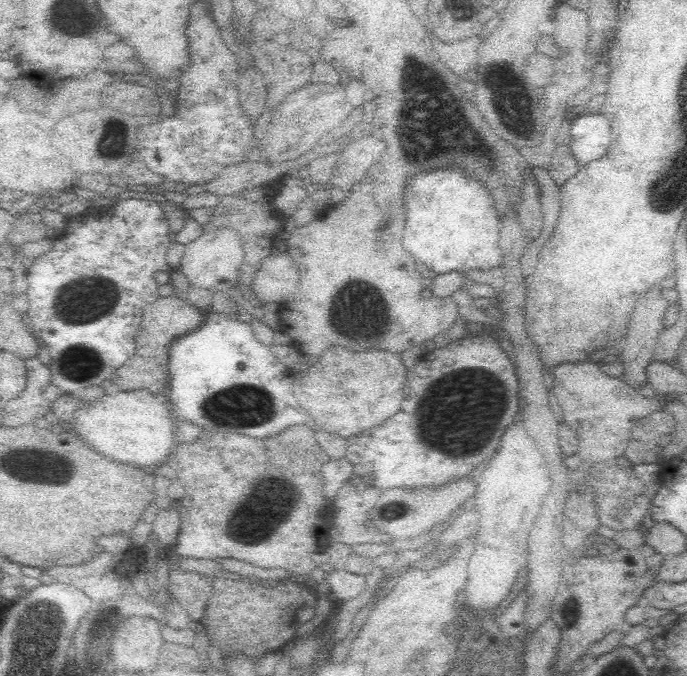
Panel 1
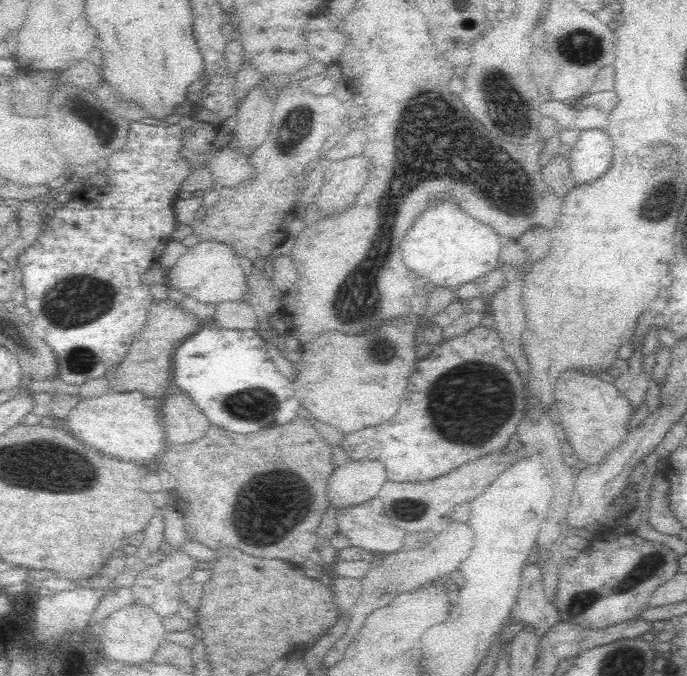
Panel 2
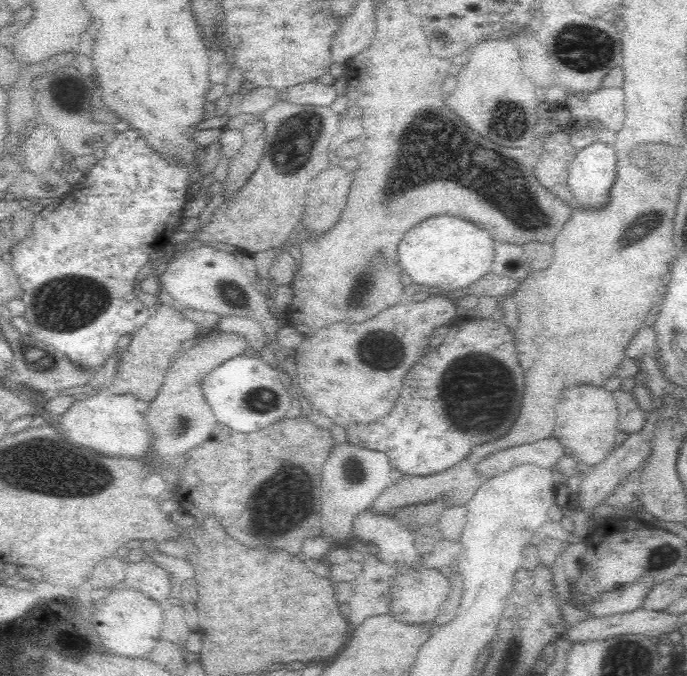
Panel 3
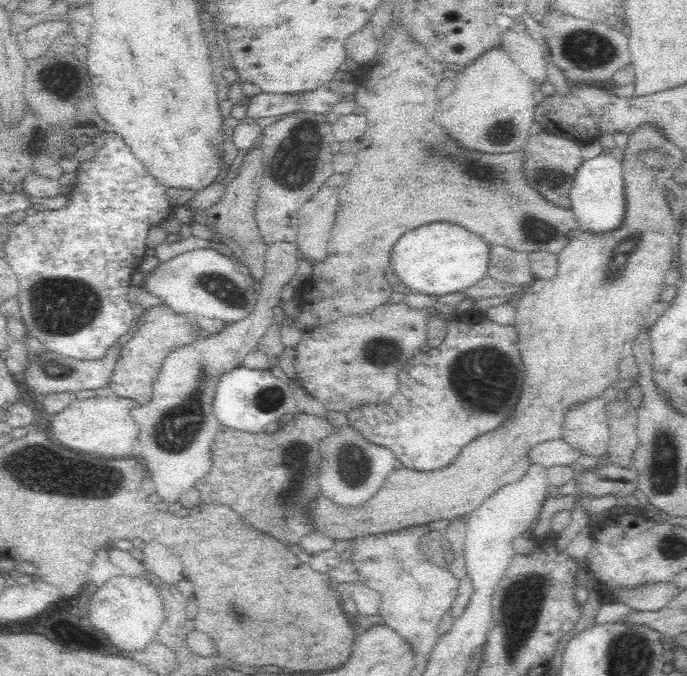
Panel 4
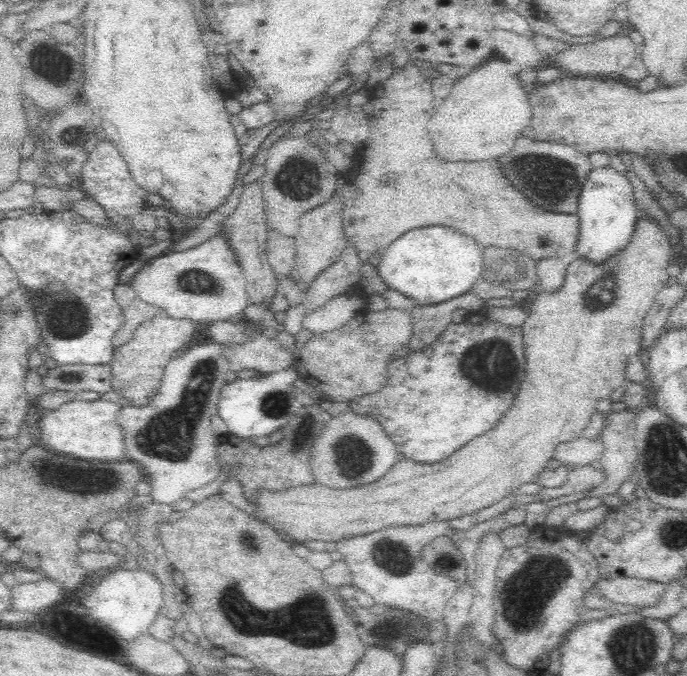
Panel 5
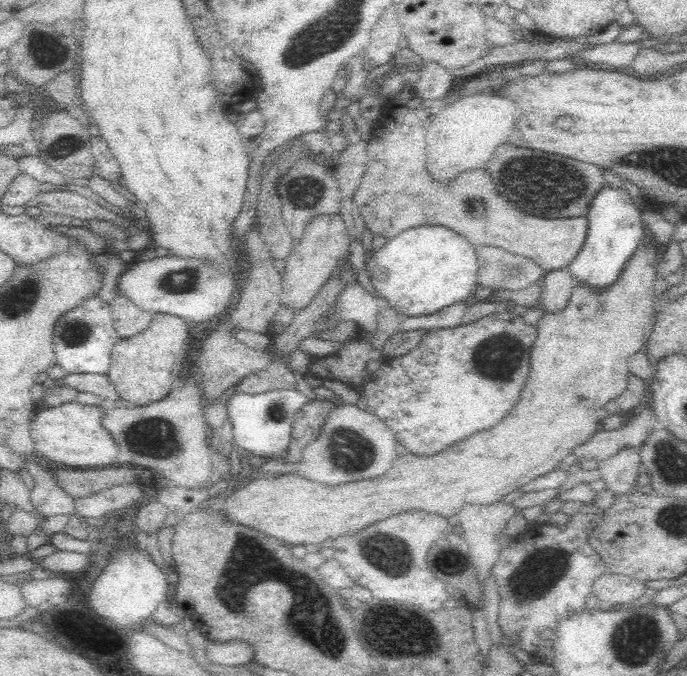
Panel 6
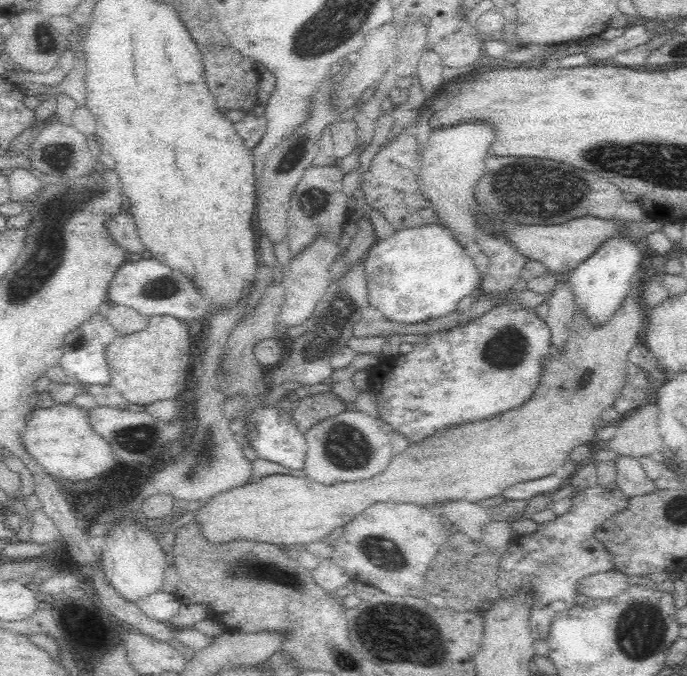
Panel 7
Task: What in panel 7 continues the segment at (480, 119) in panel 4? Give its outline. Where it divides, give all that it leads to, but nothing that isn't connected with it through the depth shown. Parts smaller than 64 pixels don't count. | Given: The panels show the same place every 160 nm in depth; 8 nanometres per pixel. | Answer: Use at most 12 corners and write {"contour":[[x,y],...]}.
{"contour":[[486,122],[434,130],[420,190],[464,247],[494,142]]}

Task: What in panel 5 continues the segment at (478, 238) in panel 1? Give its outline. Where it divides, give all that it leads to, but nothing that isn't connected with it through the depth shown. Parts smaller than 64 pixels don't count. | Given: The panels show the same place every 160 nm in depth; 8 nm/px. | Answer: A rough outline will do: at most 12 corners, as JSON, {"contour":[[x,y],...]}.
{"contour":[[414,228],[377,272],[416,304],[472,291],[482,246],[454,228]]}

